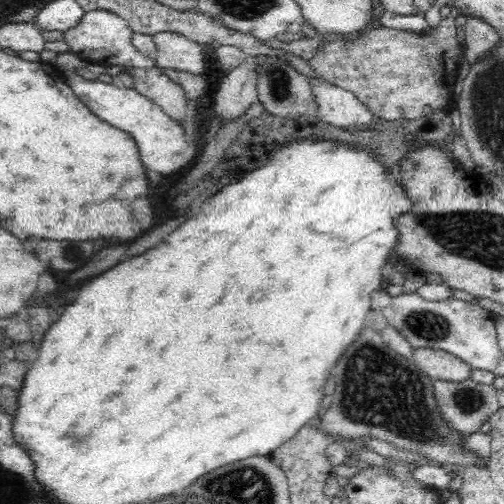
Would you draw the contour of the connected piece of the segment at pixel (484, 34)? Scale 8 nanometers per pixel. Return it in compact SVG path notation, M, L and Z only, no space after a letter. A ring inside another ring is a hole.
M466 15L466 17L468 18L465 27L466 45L464 47L466 61L474 64L499 44L499 34L486 21L482 21L478 17L470 17L470 15Z

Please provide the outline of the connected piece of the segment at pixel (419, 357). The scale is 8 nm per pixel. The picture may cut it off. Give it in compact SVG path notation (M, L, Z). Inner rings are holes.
M430 347L413 349L412 361L433 380L462 382L470 379L470 365L445 350Z

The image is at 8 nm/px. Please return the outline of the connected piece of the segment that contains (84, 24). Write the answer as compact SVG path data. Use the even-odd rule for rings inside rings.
M95 9L86 12L78 26L65 30L60 40L68 45L70 53L86 62L100 66L144 67L144 69L156 66L154 59L143 56L132 45L132 33L132 29L118 15L106 10Z

